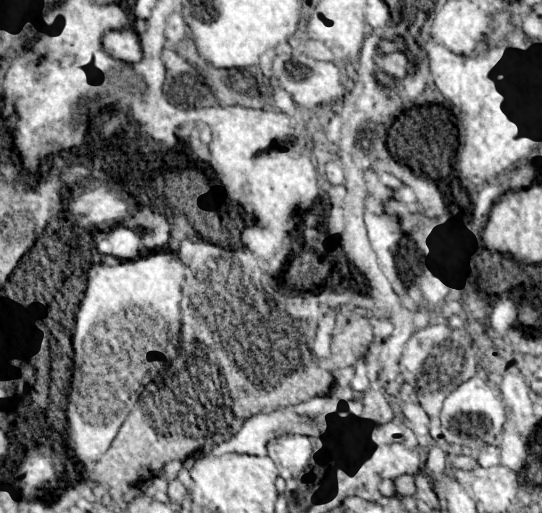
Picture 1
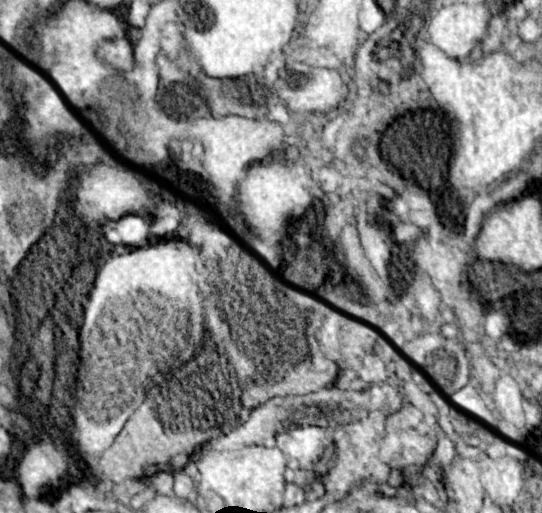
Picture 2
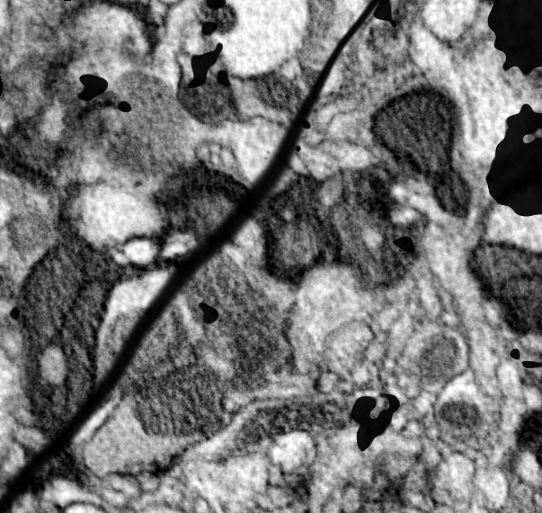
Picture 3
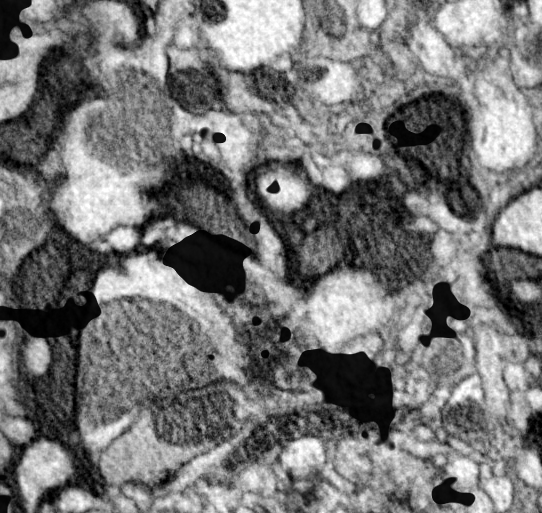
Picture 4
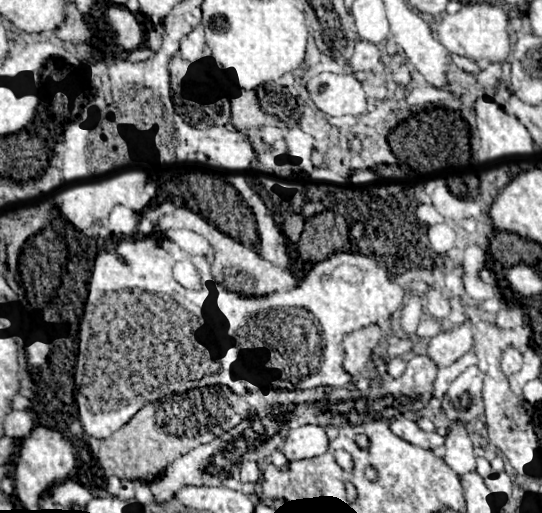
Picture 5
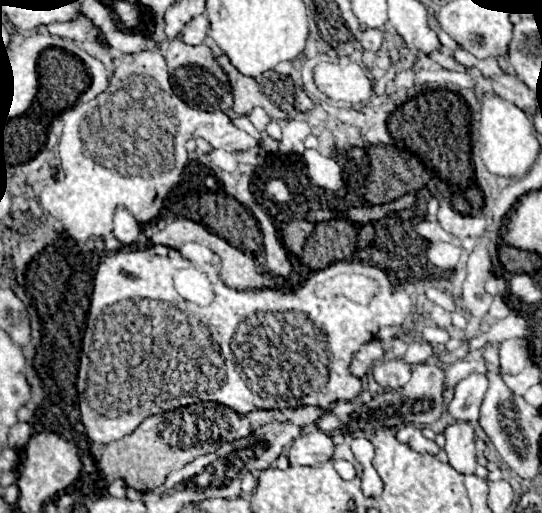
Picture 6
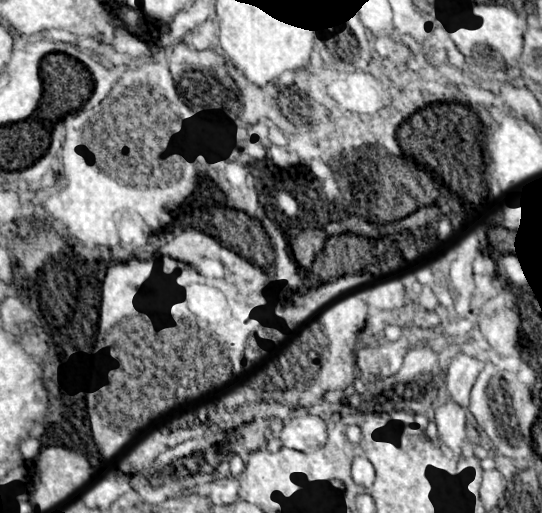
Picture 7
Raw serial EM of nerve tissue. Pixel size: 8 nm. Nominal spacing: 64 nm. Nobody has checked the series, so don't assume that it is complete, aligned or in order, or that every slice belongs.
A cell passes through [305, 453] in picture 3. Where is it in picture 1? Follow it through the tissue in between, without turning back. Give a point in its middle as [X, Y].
[291, 454]

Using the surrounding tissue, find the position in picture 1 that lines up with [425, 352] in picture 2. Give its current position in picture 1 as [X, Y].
[433, 343]

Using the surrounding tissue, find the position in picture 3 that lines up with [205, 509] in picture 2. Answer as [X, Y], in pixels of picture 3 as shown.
[191, 511]

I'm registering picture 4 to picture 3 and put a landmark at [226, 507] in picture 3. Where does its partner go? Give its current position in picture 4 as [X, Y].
[234, 512]

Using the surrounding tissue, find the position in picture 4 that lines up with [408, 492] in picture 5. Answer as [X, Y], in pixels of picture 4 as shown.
[409, 499]

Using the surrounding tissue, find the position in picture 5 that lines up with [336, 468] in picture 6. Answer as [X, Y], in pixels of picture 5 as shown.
[335, 459]

